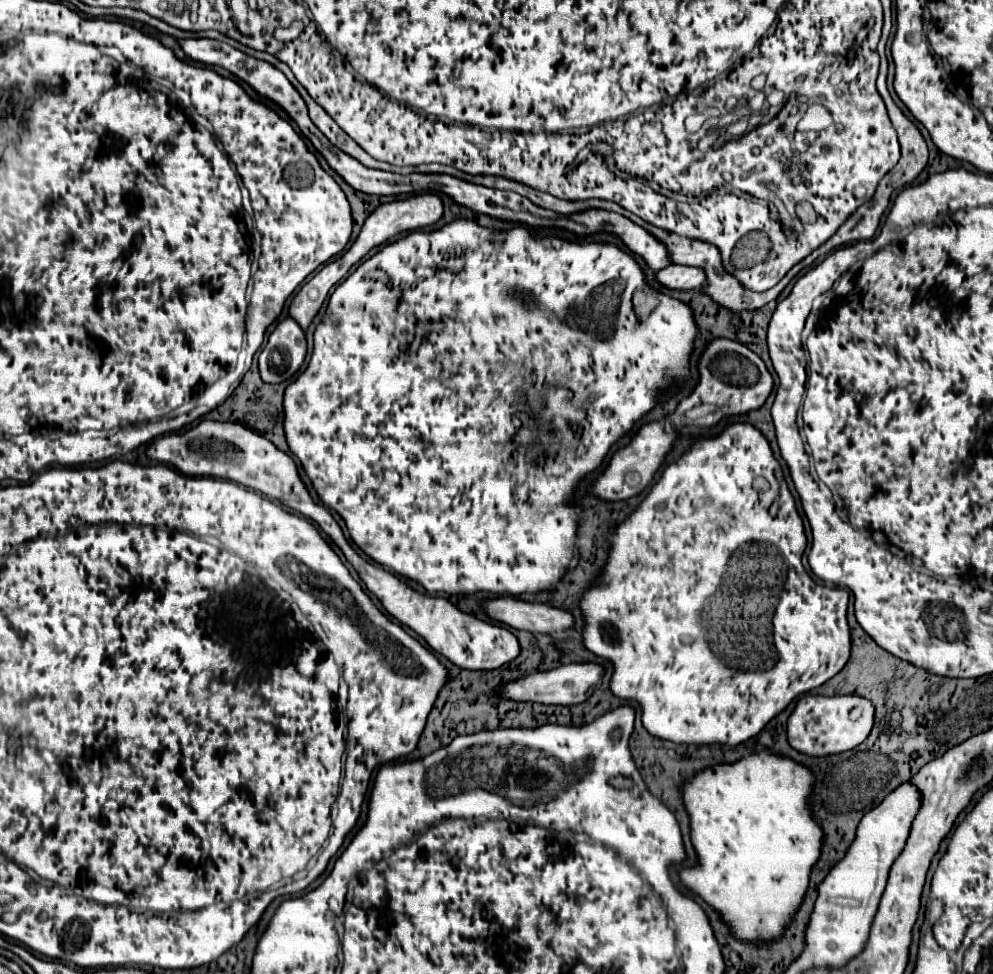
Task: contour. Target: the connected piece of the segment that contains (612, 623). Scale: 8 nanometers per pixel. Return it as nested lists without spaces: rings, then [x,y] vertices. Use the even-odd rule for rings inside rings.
[[[731,423],[717,435],[693,443],[689,451],[675,457],[661,473],[659,481],[651,487],[641,505],[621,523],[617,523],[611,535],[611,551],[603,573],[591,583],[591,587],[581,595],[579,609],[583,615],[583,645],[587,651],[601,659],[611,661],[613,675],[609,689],[615,697],[625,701],[637,701],[641,707],[643,727],[665,741],[677,745],[739,745],[755,737],[775,715],[779,715],[793,699],[823,685],[835,677],[851,657],[851,629],[847,623],[847,603],[849,593],[841,587],[825,587],[815,583],[803,563],[801,555],[807,547],[807,537],[803,521],[795,509],[793,499],[785,493],[781,497],[781,483],[775,473],[781,465],[773,457],[769,441],[765,435],[749,423]],[[763,477],[769,483],[767,491],[757,491],[753,481]]]

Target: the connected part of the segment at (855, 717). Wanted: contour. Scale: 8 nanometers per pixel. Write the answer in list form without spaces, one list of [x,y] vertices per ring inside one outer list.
[[[807,695],[797,701],[787,723],[789,745],[809,757],[827,757],[861,745],[873,727],[873,705],[857,695]]]

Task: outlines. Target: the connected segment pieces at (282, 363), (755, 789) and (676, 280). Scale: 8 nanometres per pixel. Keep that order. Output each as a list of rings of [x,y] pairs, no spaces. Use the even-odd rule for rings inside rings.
[[[291,317],[283,319],[269,335],[265,349],[259,355],[261,379],[271,385],[291,379],[299,371],[305,351],[307,341],[301,327]]]
[[[761,751],[761,753],[749,755],[733,765],[717,765],[713,769],[705,769],[683,785],[683,801],[685,801],[685,807],[689,811],[689,817],[691,817],[691,841],[693,841],[693,847],[699,855],[699,865],[693,868],[680,866],[677,869],[678,876],[680,881],[683,881],[691,891],[695,891],[715,911],[719,911],[723,915],[723,919],[731,927],[733,935],[737,935],[737,939],[743,943],[763,943],[765,939],[777,939],[779,935],[783,935],[791,917],[799,909],[799,903],[803,901],[803,895],[809,887],[811,867],[813,867],[813,863],[817,863],[817,859],[821,855],[821,839],[823,839],[823,831],[815,823],[815,819],[811,817],[811,809],[809,809],[809,795],[811,795],[813,783],[815,783],[815,777],[803,765],[799,765],[787,757],[777,757],[777,755],[769,755],[769,753]]]
[[[669,265],[655,273],[655,281],[667,289],[697,289],[705,283],[705,273],[697,267]]]

